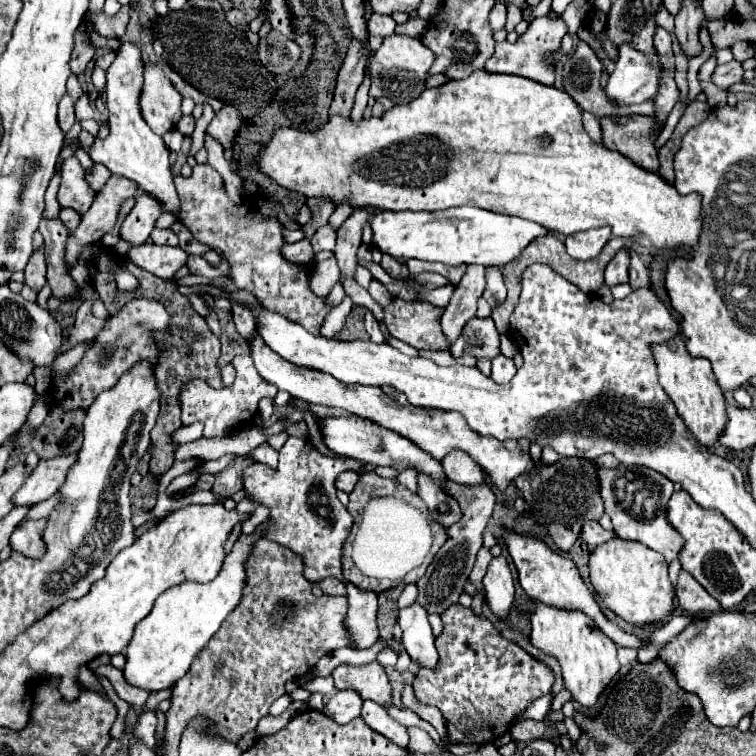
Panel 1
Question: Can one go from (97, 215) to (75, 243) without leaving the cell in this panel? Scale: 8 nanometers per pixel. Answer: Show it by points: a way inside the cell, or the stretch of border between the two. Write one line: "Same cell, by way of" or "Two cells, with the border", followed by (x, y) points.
Same cell, by way of (90, 231)

